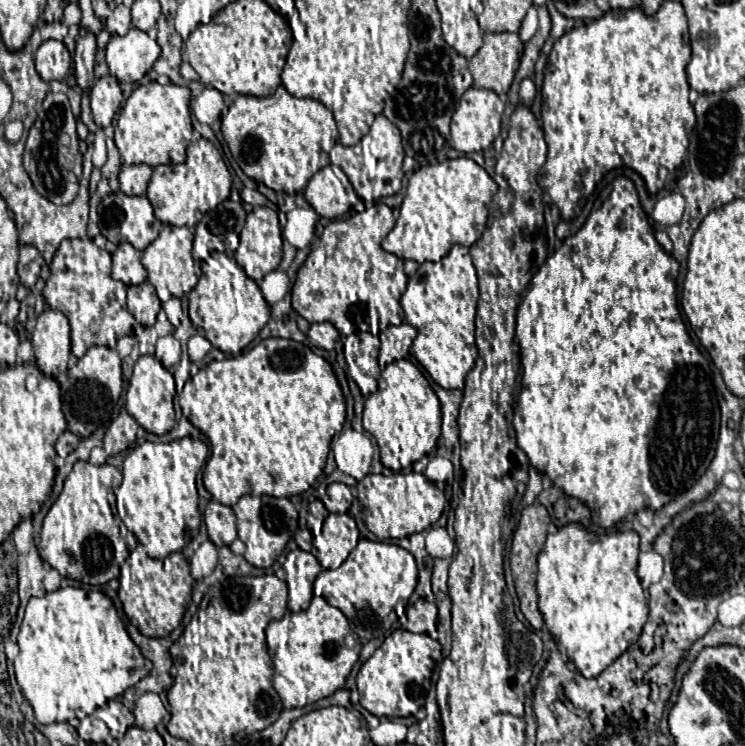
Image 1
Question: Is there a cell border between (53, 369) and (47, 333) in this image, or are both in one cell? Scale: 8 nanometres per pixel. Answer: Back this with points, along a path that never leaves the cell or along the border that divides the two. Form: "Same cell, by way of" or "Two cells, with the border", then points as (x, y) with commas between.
Same cell, by way of (48, 351)

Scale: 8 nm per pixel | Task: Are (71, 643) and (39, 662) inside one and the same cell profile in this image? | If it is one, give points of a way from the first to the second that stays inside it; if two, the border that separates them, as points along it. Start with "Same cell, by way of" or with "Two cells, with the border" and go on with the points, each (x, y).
Same cell, by way of (60, 653)

